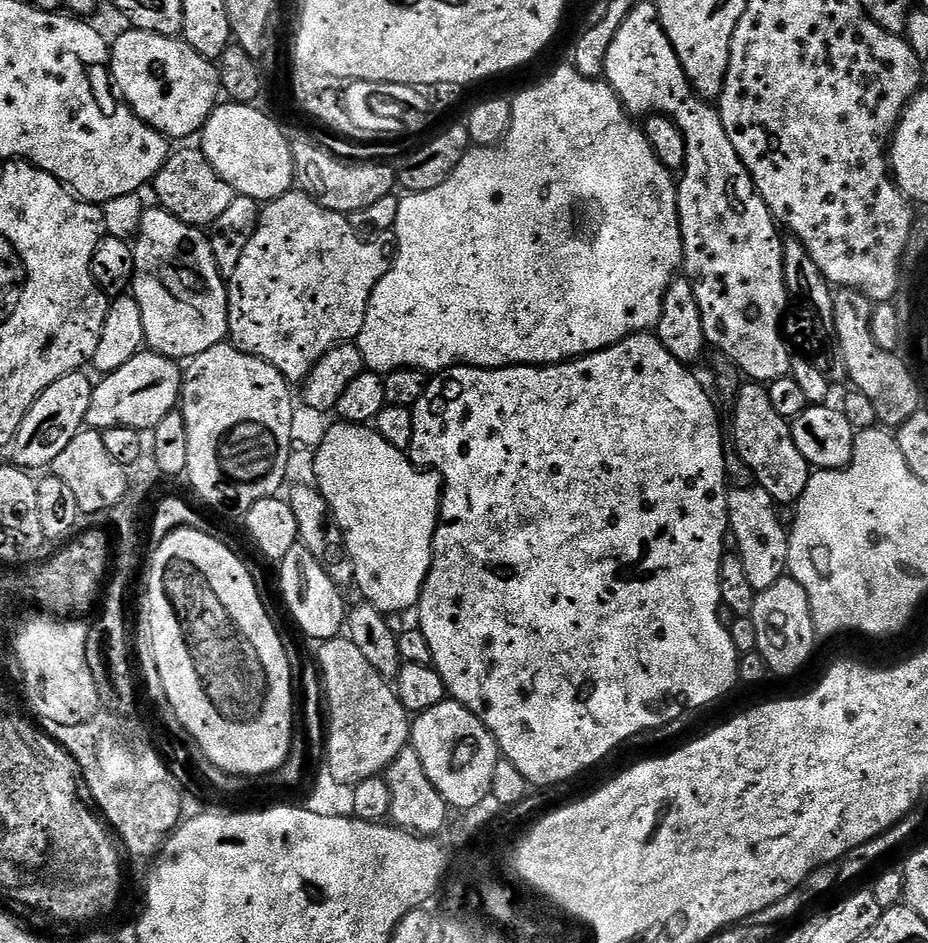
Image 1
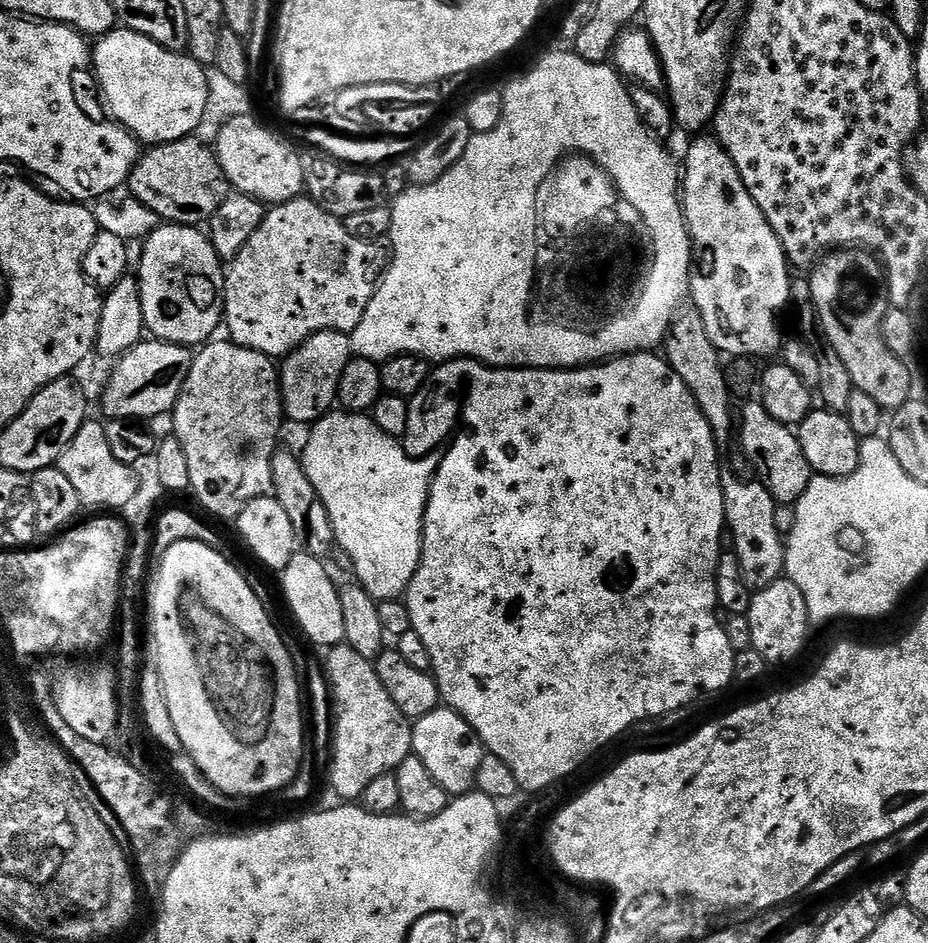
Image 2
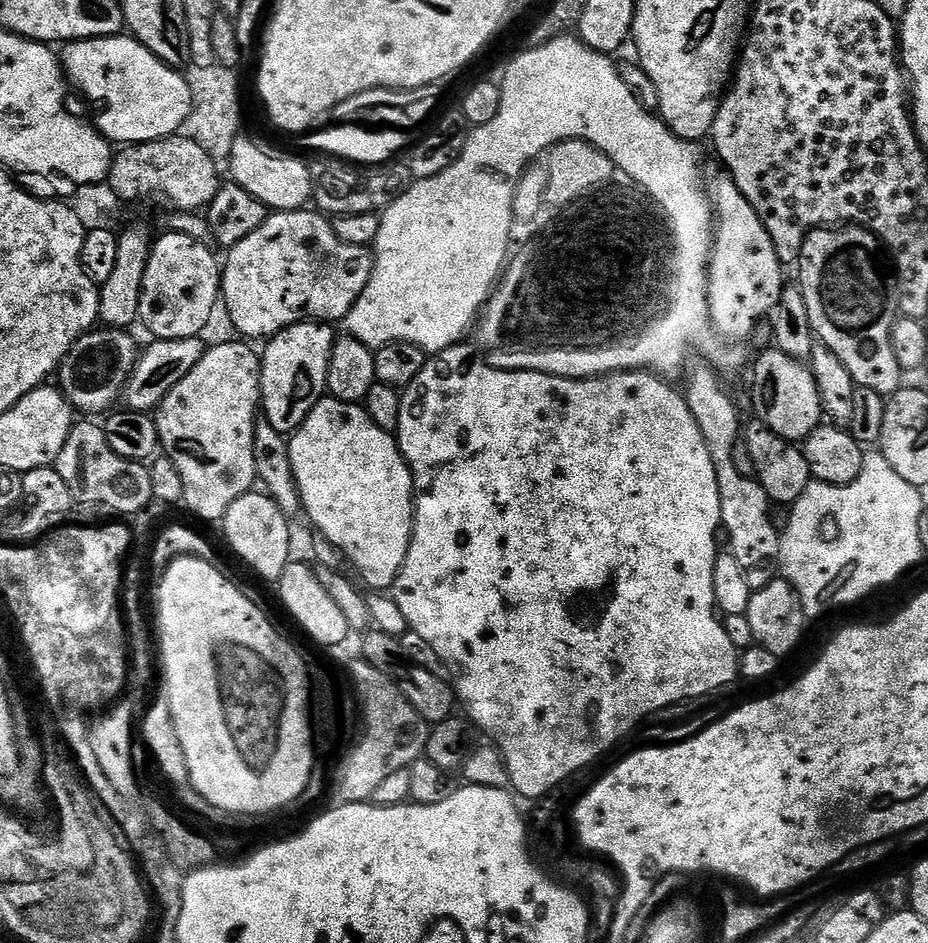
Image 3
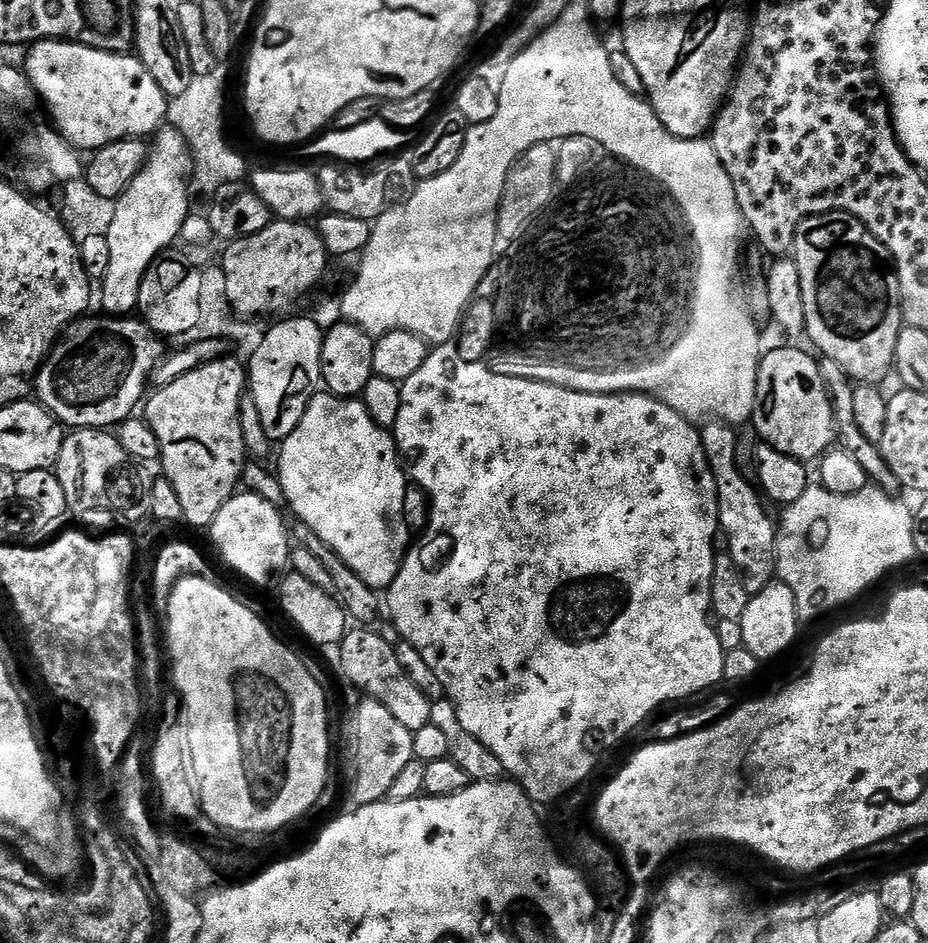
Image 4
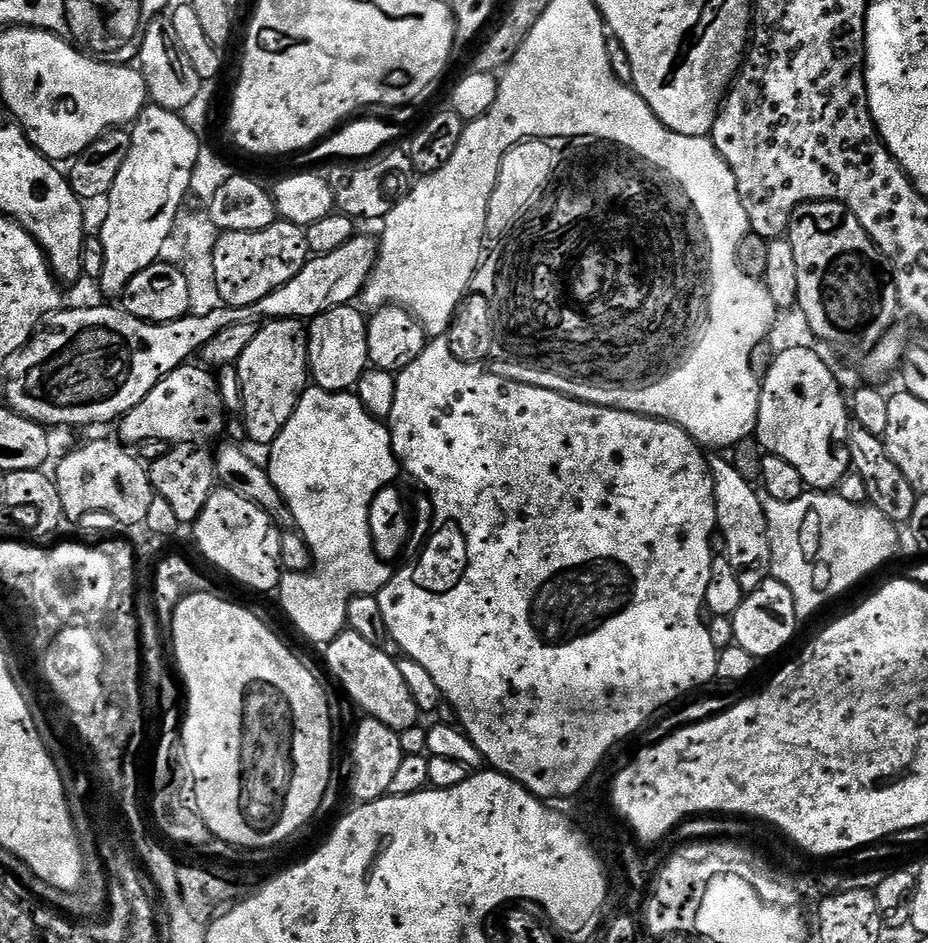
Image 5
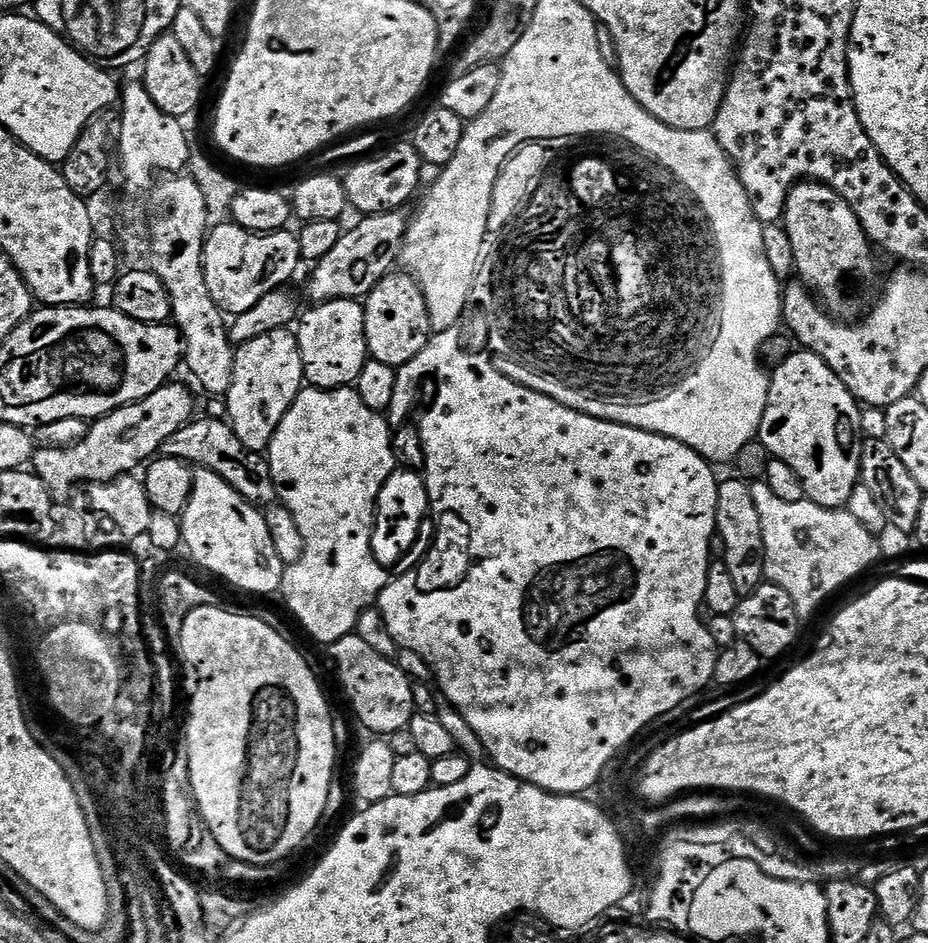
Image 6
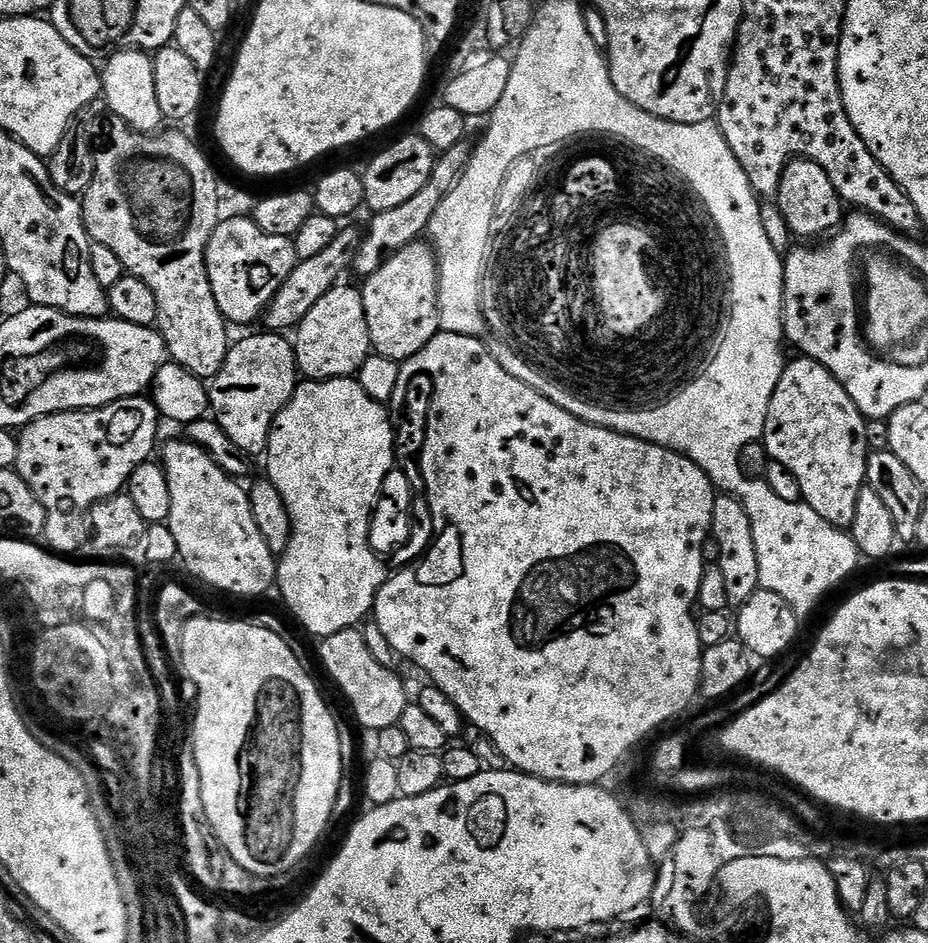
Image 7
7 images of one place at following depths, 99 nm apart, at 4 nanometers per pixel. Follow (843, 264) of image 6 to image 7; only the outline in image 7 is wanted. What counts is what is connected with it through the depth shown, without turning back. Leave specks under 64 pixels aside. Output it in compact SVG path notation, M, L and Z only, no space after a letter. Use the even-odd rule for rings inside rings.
M803 158L790 161L782 170L774 203L782 210L782 218L786 218L786 226L796 238L800 238L800 236L823 237L825 234L839 229L846 215L846 205L837 196L830 174L826 174L826 170L822 170L822 166L818 166L818 162Z

